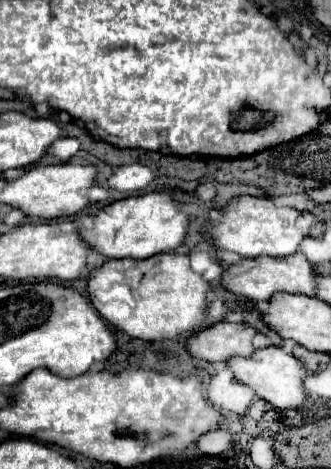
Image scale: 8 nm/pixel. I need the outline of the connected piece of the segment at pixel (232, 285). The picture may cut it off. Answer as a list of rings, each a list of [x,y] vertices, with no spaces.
[[[302,254],[284,256],[282,260],[274,260],[272,256],[258,256],[258,258],[246,258],[226,266],[226,272],[220,284],[228,292],[246,296],[250,300],[270,300],[274,292],[314,296],[314,270],[312,270],[312,264]]]

